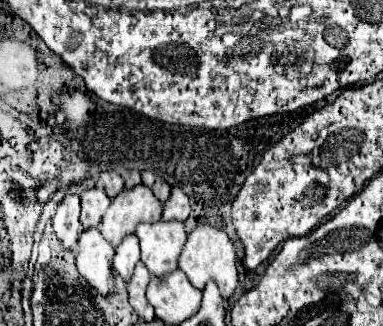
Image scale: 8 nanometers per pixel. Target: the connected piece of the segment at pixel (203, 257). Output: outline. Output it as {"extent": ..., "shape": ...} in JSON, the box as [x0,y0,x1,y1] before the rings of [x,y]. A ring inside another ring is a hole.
{"extent":[178,224,238,298],"shape":[[[200,224],[196,226],[190,234],[188,234],[188,240],[186,240],[186,246],[182,248],[182,254],[178,258],[178,266],[188,274],[192,286],[200,288],[210,280],[214,278],[218,282],[218,288],[222,290],[222,296],[224,298],[230,298],[236,284],[238,284],[238,270],[236,270],[236,250],[234,250],[234,244],[232,240],[228,238],[228,234],[220,228],[214,228],[210,224]]]}

